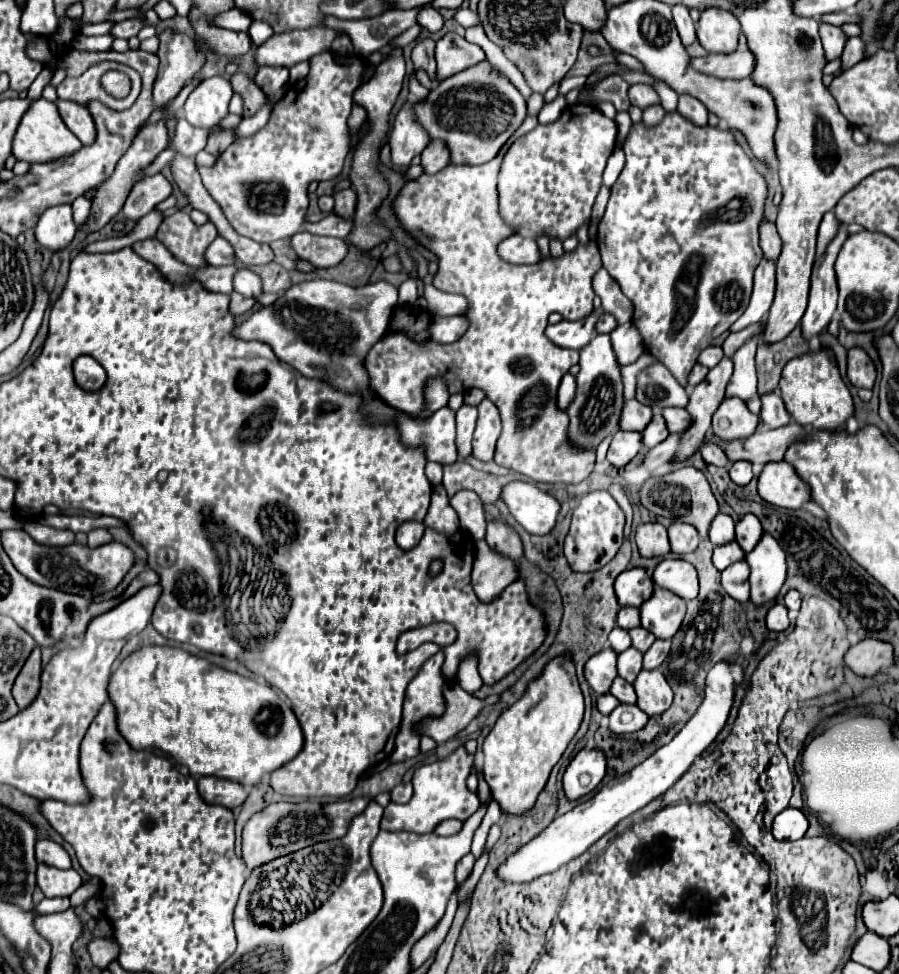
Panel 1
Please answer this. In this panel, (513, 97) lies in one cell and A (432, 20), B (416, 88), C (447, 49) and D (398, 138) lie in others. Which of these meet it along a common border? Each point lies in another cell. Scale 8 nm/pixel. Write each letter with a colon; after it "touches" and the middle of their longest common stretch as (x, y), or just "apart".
A: apart
B: touches (424, 97)
C: touches (461, 71)
D: touches (419, 123)

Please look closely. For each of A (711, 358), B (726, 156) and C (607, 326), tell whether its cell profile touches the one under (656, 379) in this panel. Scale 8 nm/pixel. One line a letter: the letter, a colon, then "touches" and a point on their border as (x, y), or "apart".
A: apart
B: touches (672, 374)
C: apart

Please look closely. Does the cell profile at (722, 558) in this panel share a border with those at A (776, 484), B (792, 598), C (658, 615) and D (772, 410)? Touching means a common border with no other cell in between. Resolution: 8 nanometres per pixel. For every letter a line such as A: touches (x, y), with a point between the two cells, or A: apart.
A: apart
B: apart
C: apart
D: apart

